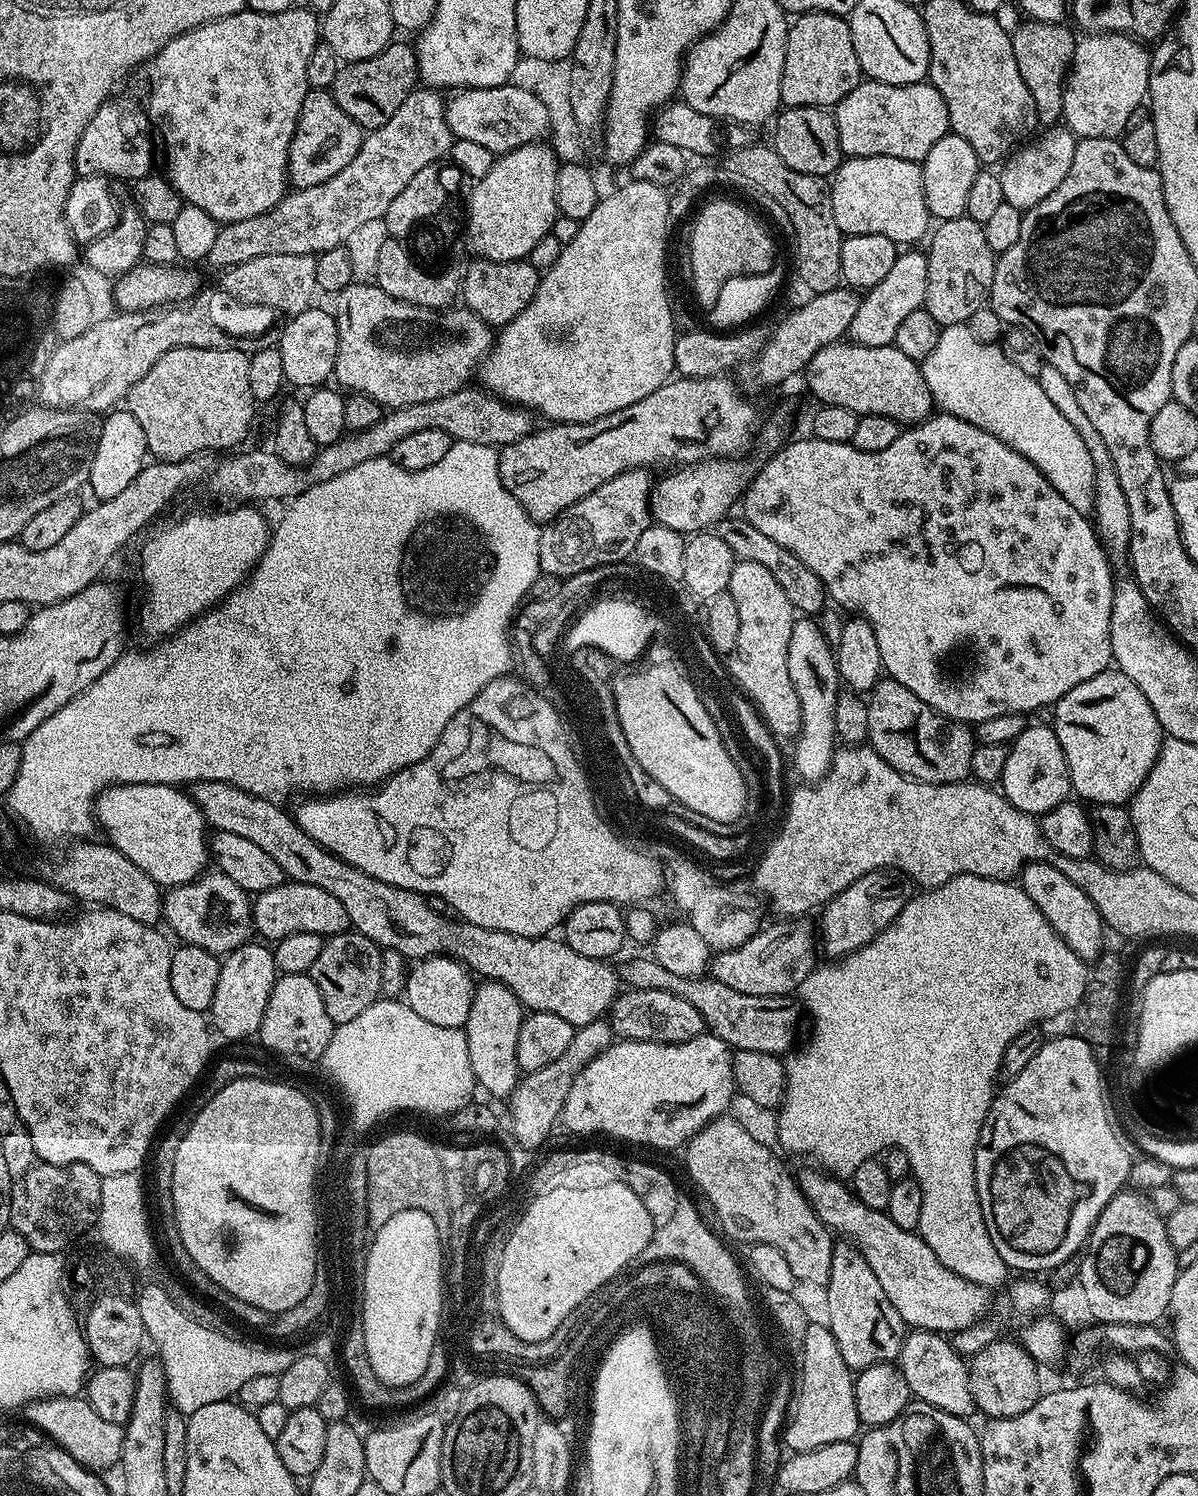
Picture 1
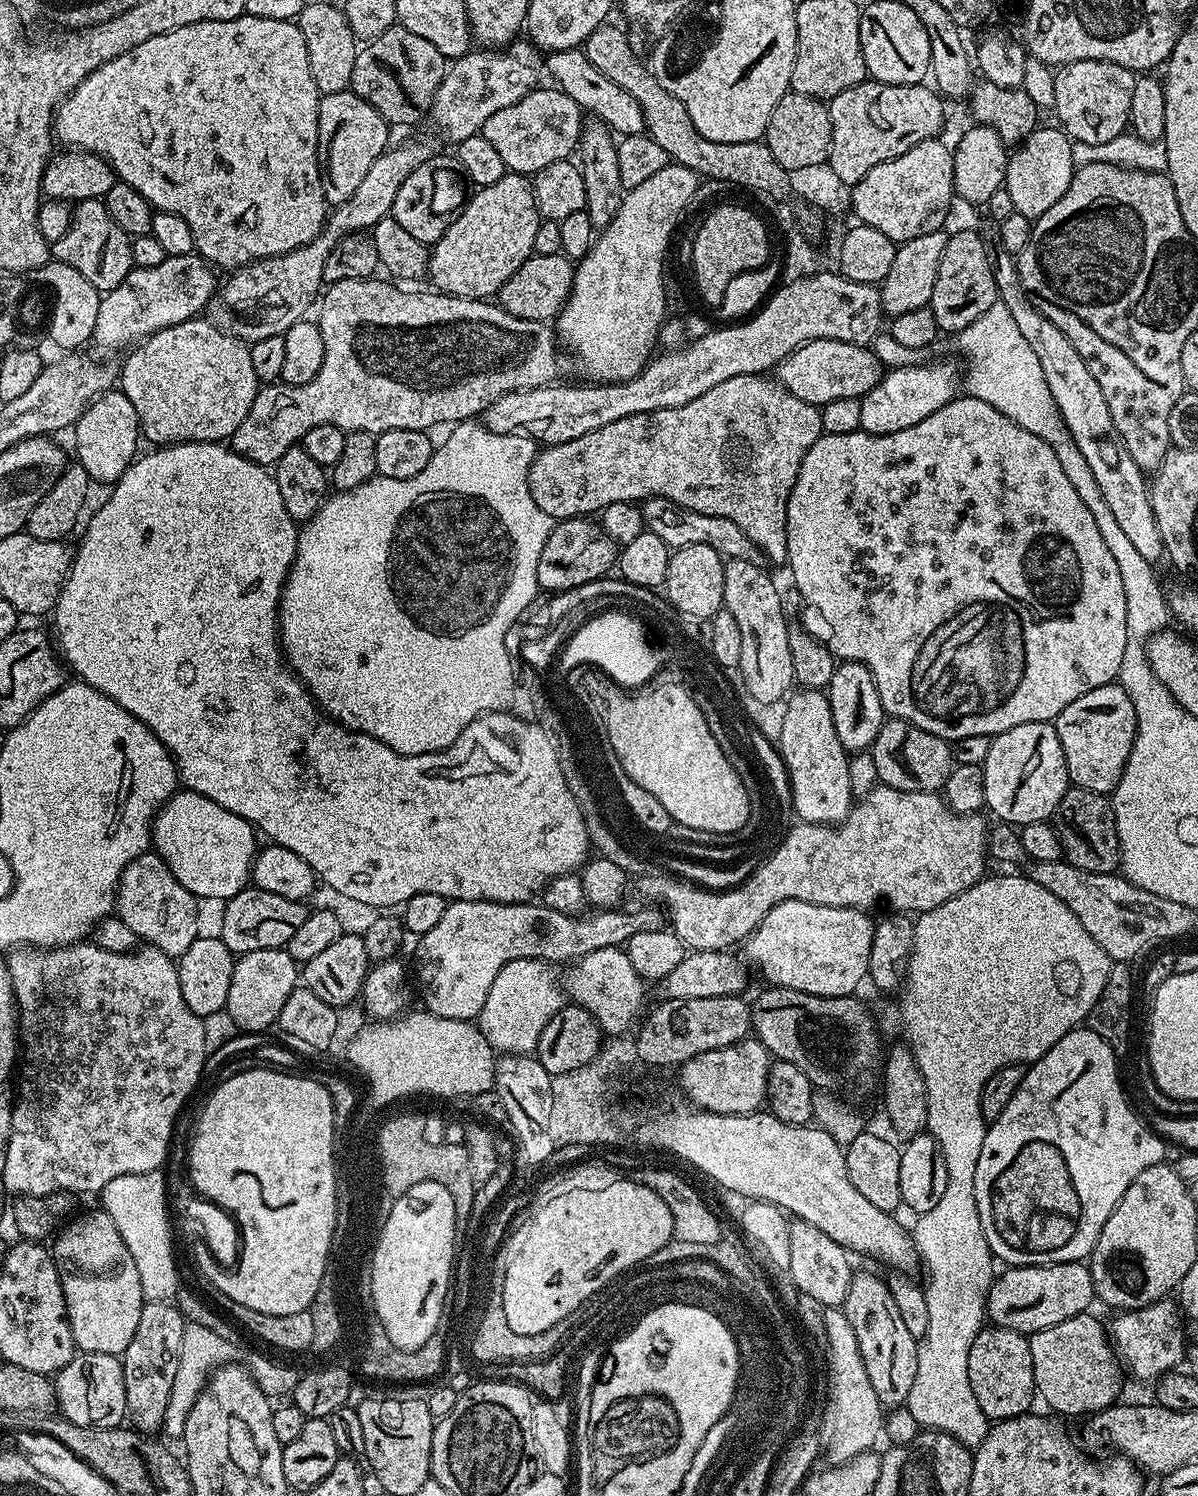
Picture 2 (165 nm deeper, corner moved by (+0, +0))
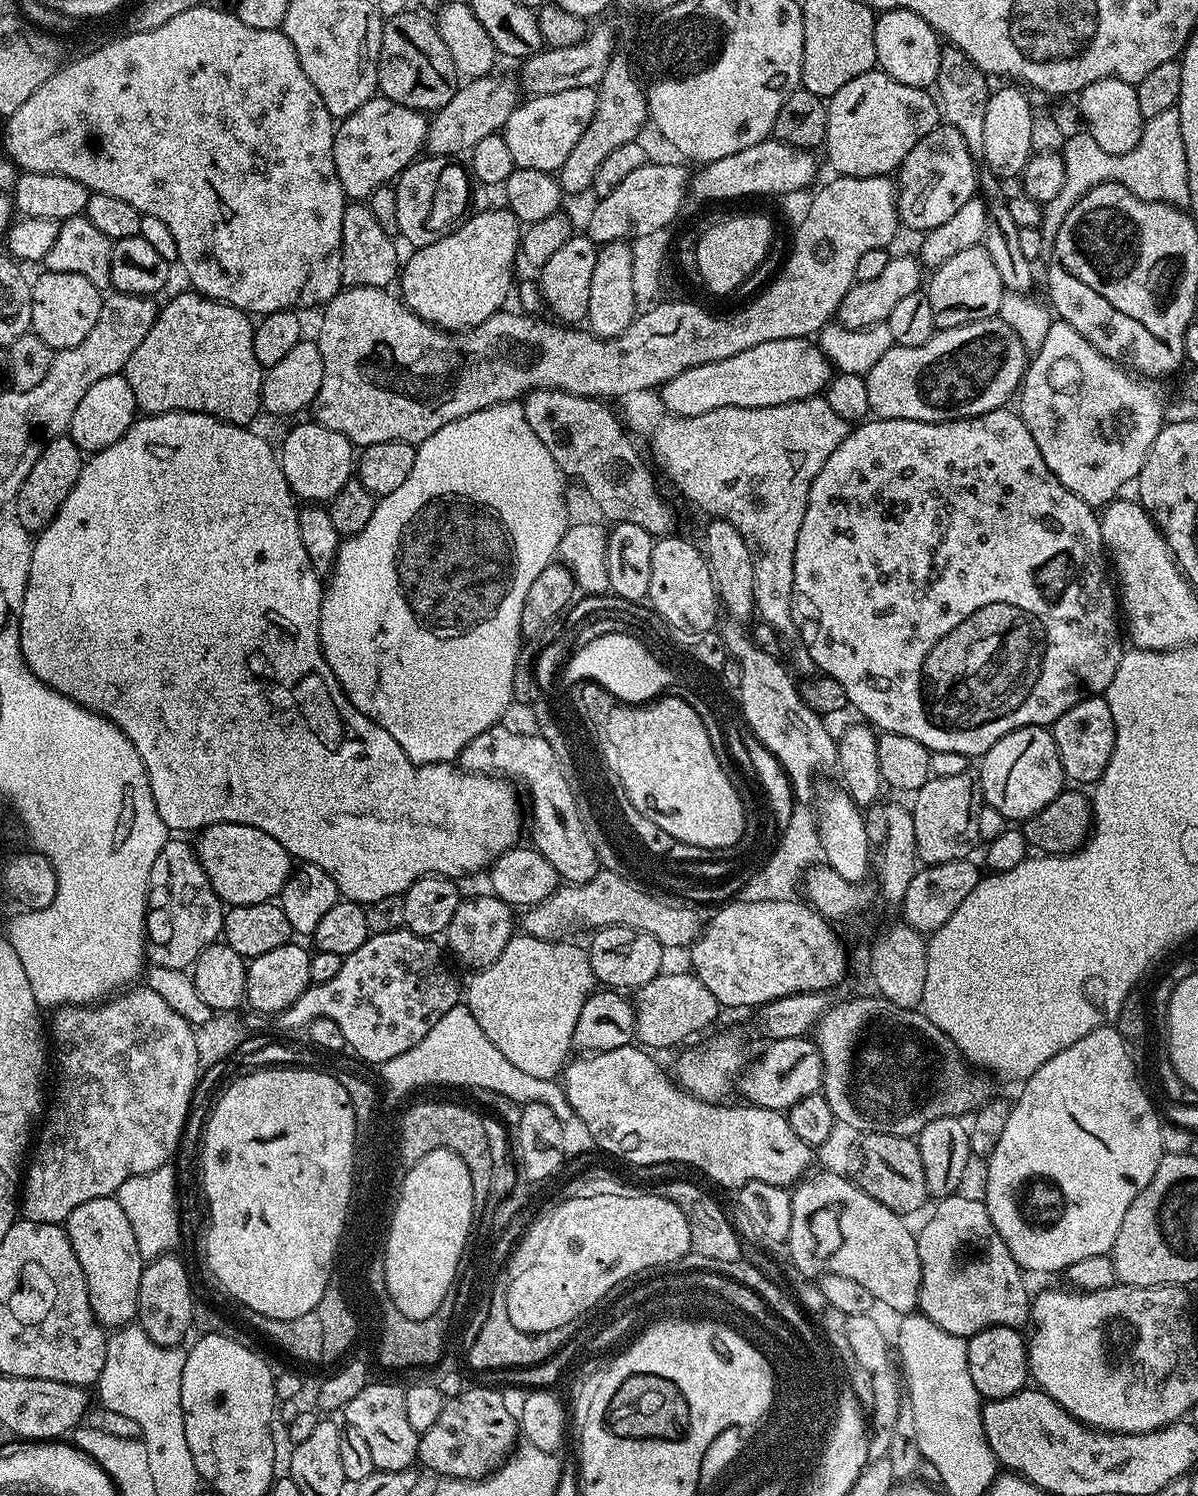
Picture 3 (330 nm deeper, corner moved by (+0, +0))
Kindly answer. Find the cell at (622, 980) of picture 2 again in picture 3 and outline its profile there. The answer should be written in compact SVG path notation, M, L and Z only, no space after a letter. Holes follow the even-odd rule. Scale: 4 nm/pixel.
M661 971L646 986L642 986L634 996L636 1010L636 1034L635 1039L645 1049L672 1048L675 1044L683 1045L691 1041L695 1032L708 1028L716 1020L716 1015L722 1012L722 1006L702 986L702 982L691 971L668 972ZM689 1039L689 1040L688 1040ZM641 1040L641 1041L640 1041ZM683 1040L688 1040L684 1041Z

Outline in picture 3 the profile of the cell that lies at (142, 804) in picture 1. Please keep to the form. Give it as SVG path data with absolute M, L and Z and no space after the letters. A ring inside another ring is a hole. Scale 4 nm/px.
M211 824L199 833L200 841L195 841L194 847L200 864L210 878L210 886L214 886L214 894L225 905L237 908L251 904L267 904L279 897L282 886L286 886L289 876L294 871L293 857L282 846L282 842L274 842L270 834L245 824Z

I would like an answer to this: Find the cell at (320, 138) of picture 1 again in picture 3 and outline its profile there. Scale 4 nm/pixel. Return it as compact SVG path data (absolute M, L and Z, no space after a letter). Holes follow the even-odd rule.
M381 94L343 117L334 132L334 170L345 197L364 202L375 188L391 185L425 151L429 121L423 111L408 109Z

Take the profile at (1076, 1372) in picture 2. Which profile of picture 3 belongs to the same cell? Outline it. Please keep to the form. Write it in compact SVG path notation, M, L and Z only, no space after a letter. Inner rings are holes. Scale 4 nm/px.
M964 1195L943 1197L924 1229L919 1229L916 1237L922 1266L919 1311L930 1322L942 1326L942 1330L965 1338L994 1324L1023 1329L1030 1320L1030 1300L1027 1286L1020 1281L1022 1269L1014 1262L1010 1250L1006 1250L1006 1242L1002 1242L1002 1234L994 1228L983 1199Z

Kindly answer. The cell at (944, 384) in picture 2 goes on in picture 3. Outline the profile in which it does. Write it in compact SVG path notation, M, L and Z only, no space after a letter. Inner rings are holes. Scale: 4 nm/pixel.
M998 318L970 322L966 326L939 329L922 346L894 346L878 358L877 364L864 377L870 397L871 415L882 420L946 422L969 420L972 416L998 410L1017 395L1028 367L1030 353L1022 338Z

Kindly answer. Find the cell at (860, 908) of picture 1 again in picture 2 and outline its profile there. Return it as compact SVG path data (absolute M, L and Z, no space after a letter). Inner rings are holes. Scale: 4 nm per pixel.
M787 900L770 909L766 918L762 918L760 925L743 941L742 956L752 968L754 966L760 971L761 978L768 980L764 982L769 985L793 988L815 996L851 996L869 975L868 963L876 924L868 916L871 915L862 908L818 906L814 902Z

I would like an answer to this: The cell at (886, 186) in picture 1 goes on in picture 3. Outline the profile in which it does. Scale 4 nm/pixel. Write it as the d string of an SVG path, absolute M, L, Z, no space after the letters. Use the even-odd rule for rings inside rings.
M946 122L941 123L906 158L898 169L896 189L896 209L901 225L913 228L917 234L930 231L934 226L942 226L961 206L974 199L978 192L976 174L977 161L973 160L966 146L966 138Z

